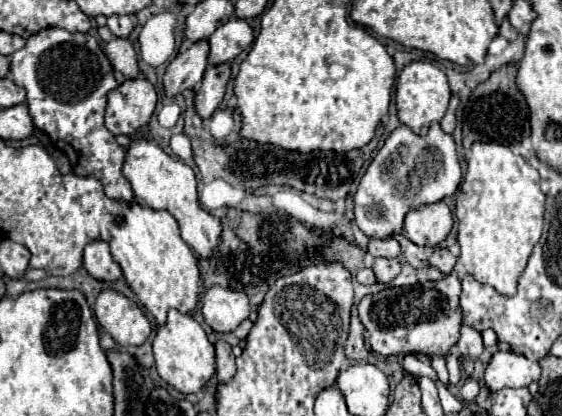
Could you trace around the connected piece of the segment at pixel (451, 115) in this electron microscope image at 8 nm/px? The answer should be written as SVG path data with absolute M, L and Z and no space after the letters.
M451 97L449 109L447 109L445 117L441 119L441 127L443 127L445 133L453 133L453 129L455 129L455 109L457 109L457 103L459 103L459 99L457 97Z

